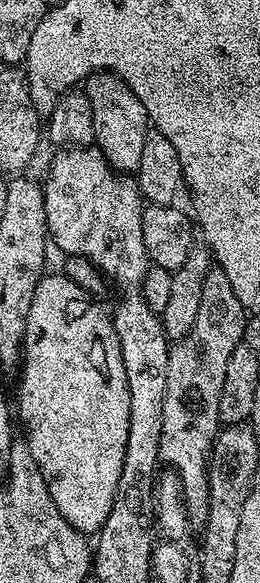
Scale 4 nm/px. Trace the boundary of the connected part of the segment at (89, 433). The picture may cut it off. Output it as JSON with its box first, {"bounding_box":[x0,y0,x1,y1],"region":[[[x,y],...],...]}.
{"bounding_box":[17,273,129,537],"region":[[[51,273],[44,274],[43,280],[37,285],[37,289],[33,293],[33,305],[29,309],[29,321],[27,322],[27,335],[23,339],[23,362],[21,364],[21,374],[18,376],[17,382],[19,382],[19,411],[17,407],[17,415],[23,418],[23,423],[28,427],[29,438],[31,441],[31,448],[33,449],[33,457],[37,457],[37,465],[41,469],[41,473],[45,477],[45,481],[49,485],[49,493],[53,497],[53,501],[57,505],[57,509],[61,509],[61,513],[65,517],[65,521],[69,521],[69,525],[73,525],[79,531],[82,531],[84,535],[91,537],[94,536],[105,525],[105,521],[109,517],[109,513],[113,509],[113,497],[117,493],[117,481],[121,481],[121,465],[125,461],[125,443],[129,441],[129,381],[125,381],[125,361],[123,360],[123,354],[121,353],[121,345],[119,344],[119,338],[115,332],[115,324],[112,316],[103,312],[103,307],[99,304],[100,300],[95,297],[91,297],[85,289],[78,287],[72,279],[68,279],[66,274],[59,273],[59,275],[51,275]]]}

